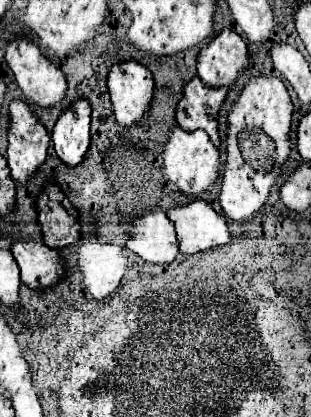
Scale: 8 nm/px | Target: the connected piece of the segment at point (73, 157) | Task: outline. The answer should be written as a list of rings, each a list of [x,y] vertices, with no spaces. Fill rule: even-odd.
[[[86,99],[76,101],[60,115],[52,141],[58,157],[68,167],[76,167],[86,159],[90,149],[90,103]]]

